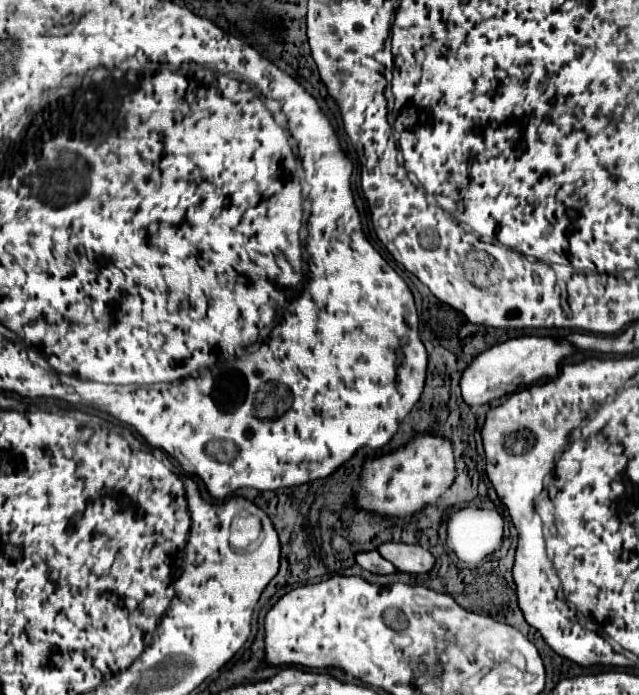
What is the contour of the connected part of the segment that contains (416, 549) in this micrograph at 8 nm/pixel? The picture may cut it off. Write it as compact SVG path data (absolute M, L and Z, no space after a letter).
M388 542L388 544L382 544L378 552L386 560L390 560L400 572L408 572L408 574L426 574L434 568L434 562L436 562L434 556L422 546Z

